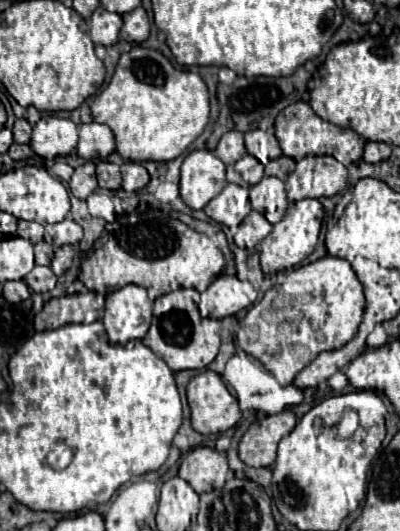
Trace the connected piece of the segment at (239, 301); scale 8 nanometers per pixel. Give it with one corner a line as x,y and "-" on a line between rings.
219,276
205,292
201,292
199,310
203,318
225,318
251,306
257,298
257,290
249,282
241,282
237,276

